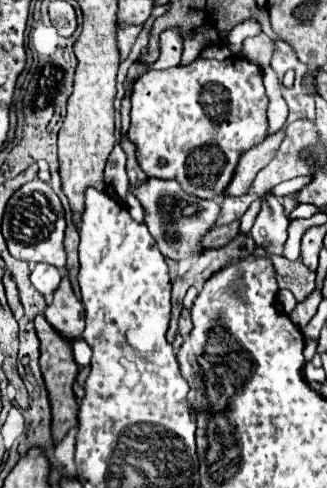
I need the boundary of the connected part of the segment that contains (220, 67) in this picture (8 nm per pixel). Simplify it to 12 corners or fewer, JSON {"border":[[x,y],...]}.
{"border":[[149,70],[129,140],[147,176],[221,198],[267,136],[263,70]]}

